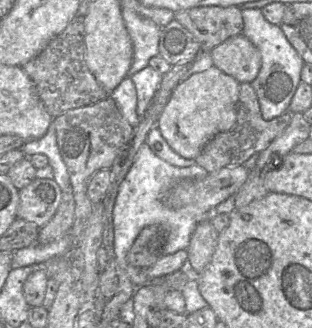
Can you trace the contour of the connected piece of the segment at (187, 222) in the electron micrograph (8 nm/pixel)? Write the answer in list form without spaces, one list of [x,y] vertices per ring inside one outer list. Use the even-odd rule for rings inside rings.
[[[158,125],[154,126],[147,135],[145,142],[141,145],[134,162],[125,179],[120,184],[118,194],[113,208],[113,230],[114,230],[114,253],[118,265],[127,273],[132,284],[137,288],[146,284],[160,283],[171,288],[181,290],[181,287],[194,275],[187,269],[178,270],[172,274],[158,279],[149,279],[145,275],[146,268],[137,268],[127,261],[128,252],[141,230],[150,225],[160,225],[166,231],[166,245],[164,255],[174,254],[180,250],[186,250],[192,233],[197,224],[205,219],[211,221],[212,213],[204,213],[198,207],[185,206],[174,210],[164,205],[164,198],[169,189],[181,179],[204,179],[208,172],[201,166],[195,164],[190,167],[174,166],[158,156],[154,145],[158,141],[166,141]]]

